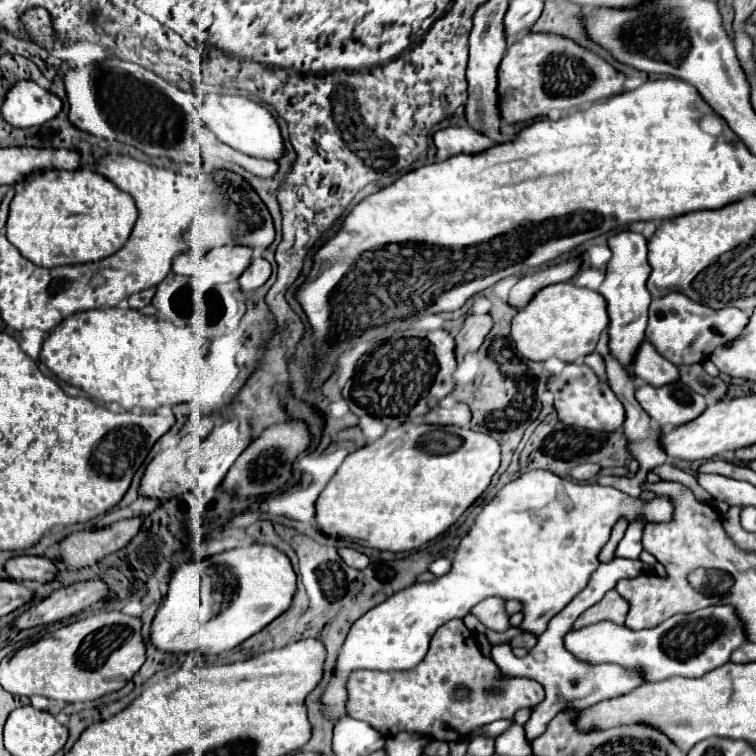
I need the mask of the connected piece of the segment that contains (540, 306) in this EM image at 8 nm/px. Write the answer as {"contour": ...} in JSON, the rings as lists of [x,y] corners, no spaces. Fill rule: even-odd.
{"contour":[[[567,281],[541,289],[525,309],[517,311],[511,323],[511,339],[515,341],[517,351],[531,361],[557,357],[565,363],[573,363],[595,351],[599,335],[607,323],[609,317],[605,299],[597,291],[575,287]]]}

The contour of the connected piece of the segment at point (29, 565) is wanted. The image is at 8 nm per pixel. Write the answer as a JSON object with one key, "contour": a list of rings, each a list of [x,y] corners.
{"contour":[[[11,557],[5,563],[5,575],[7,579],[15,581],[15,583],[31,583],[31,581],[39,581],[39,583],[47,583],[55,579],[55,573],[59,571],[57,563],[47,559],[47,557]]]}

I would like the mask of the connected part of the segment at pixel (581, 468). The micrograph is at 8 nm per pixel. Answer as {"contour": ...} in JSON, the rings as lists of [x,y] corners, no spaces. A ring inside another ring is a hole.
{"contour":[[[583,463],[583,465],[577,465],[577,467],[573,467],[573,469],[571,469],[571,477],[573,477],[573,479],[577,479],[577,481],[591,481],[591,479],[597,475],[597,471],[599,471],[599,469],[601,469],[599,465]]]}

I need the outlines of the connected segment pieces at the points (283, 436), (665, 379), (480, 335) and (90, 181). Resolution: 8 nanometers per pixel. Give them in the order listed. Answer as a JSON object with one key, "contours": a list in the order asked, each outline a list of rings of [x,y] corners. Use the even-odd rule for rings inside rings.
{"contours":[[[[285,421],[265,429],[263,435],[255,439],[231,465],[229,473],[223,479],[223,489],[237,497],[259,497],[277,491],[287,481],[291,481],[293,463],[299,453],[307,451],[309,443],[311,435],[303,421]]],[[[643,341],[639,345],[631,361],[631,369],[637,379],[647,381],[651,385],[667,385],[679,379],[679,369],[671,365],[663,355],[659,355],[649,341]]],[[[489,313],[483,315],[469,315],[465,319],[463,329],[459,331],[459,335],[455,337],[457,341],[457,359],[463,359],[467,353],[477,351],[481,347],[481,343],[485,341],[487,333],[493,327],[493,319]]],[[[79,167],[75,171],[55,169],[35,175],[31,183],[13,197],[7,219],[7,239],[21,251],[23,257],[41,267],[87,263],[117,253],[117,249],[125,245],[135,221],[137,207],[133,197],[127,191],[121,191],[115,183],[107,181],[97,171],[89,167]]]]}

